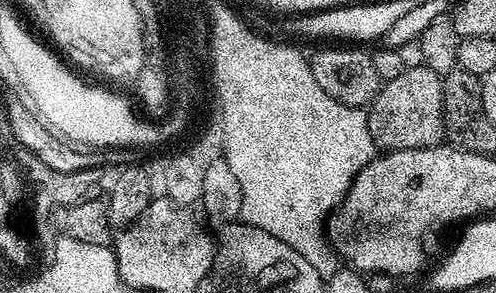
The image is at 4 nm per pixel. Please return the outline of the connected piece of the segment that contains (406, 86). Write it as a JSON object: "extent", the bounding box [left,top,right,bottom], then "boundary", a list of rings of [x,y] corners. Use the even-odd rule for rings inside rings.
{"extent":[367,67,445,151],"boundary":[[[406,67],[397,78],[386,81],[367,110],[367,125],[378,151],[433,148],[445,136],[443,118],[443,84],[440,73],[424,67]]]}

